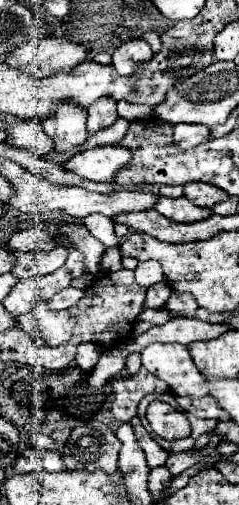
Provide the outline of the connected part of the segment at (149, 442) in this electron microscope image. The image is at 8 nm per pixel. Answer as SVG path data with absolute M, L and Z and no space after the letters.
M134 416L130 422L132 422L134 430L136 430L136 440L138 440L140 448L142 448L142 450L144 450L144 454L146 454L148 466L150 466L150 468L162 466L162 464L166 462L166 458L168 458L168 452L166 452L166 450L162 450L162 448L158 446L158 442L150 438L150 434L144 430L144 426L142 426L142 422L140 422L140 418L138 418L138 416Z

